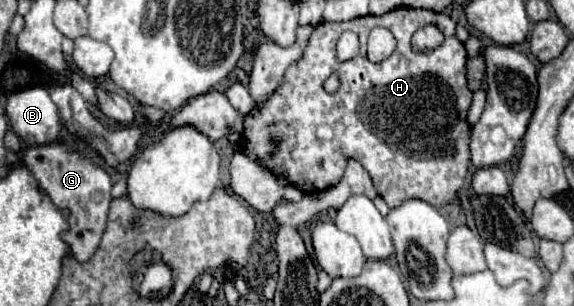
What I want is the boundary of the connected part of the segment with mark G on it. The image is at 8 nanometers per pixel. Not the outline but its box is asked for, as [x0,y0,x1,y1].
[23,142,111,262]

